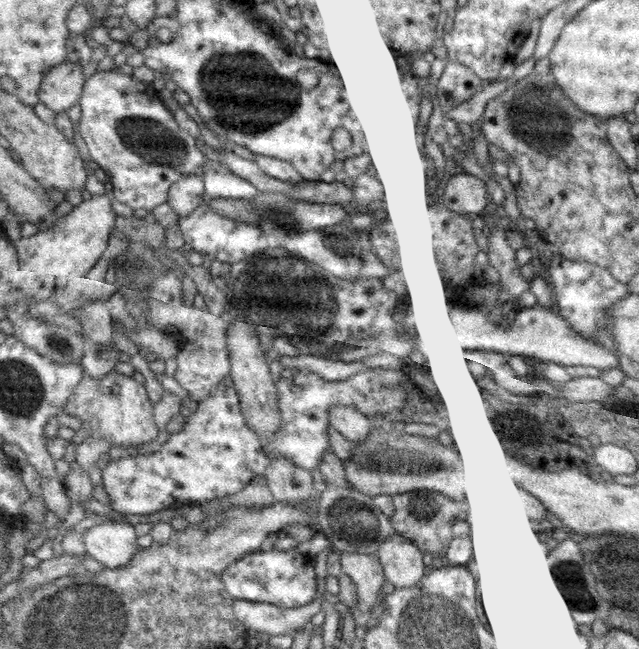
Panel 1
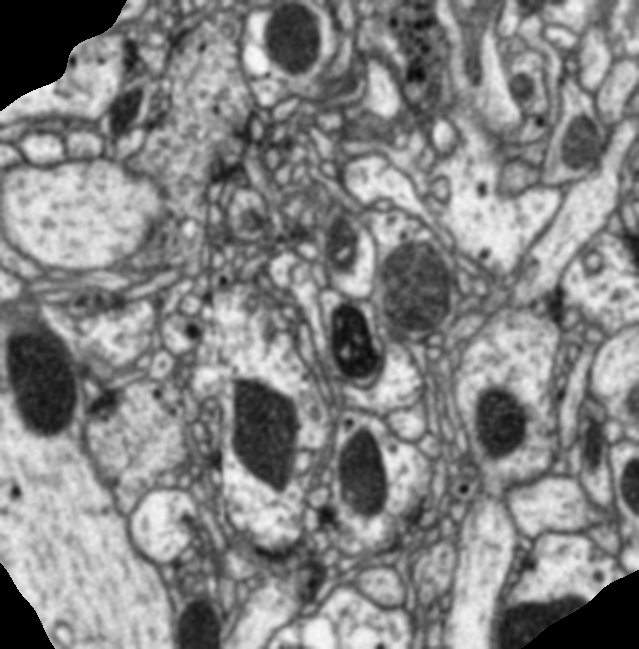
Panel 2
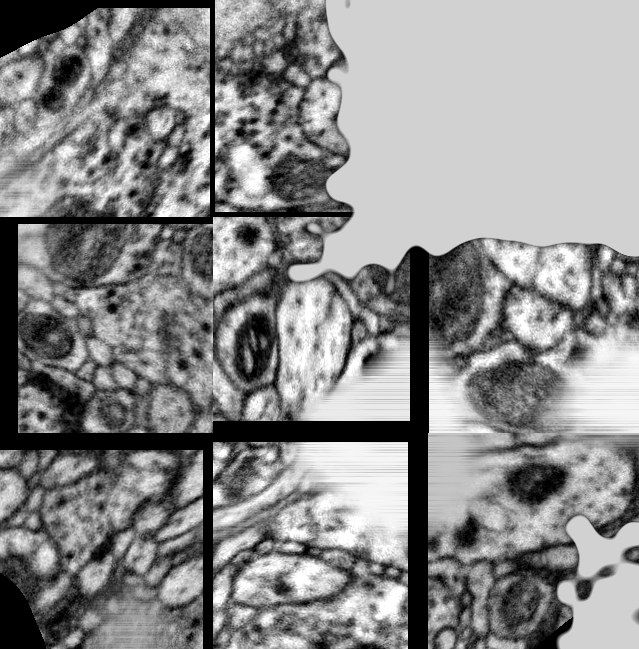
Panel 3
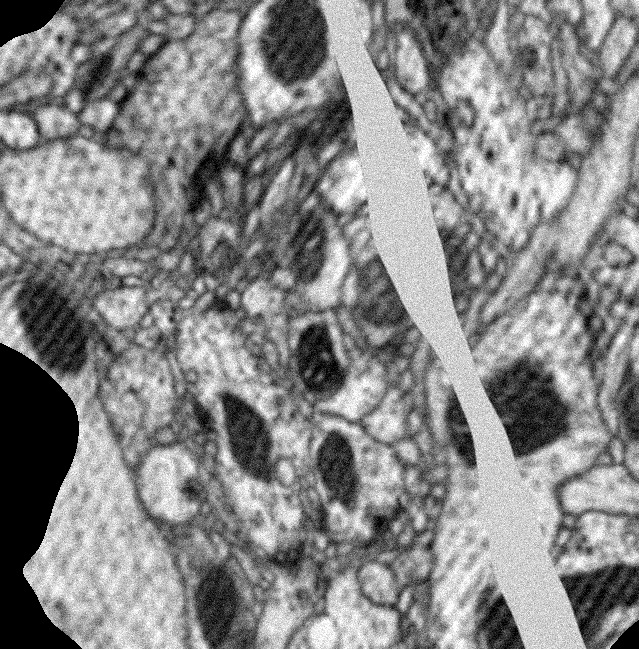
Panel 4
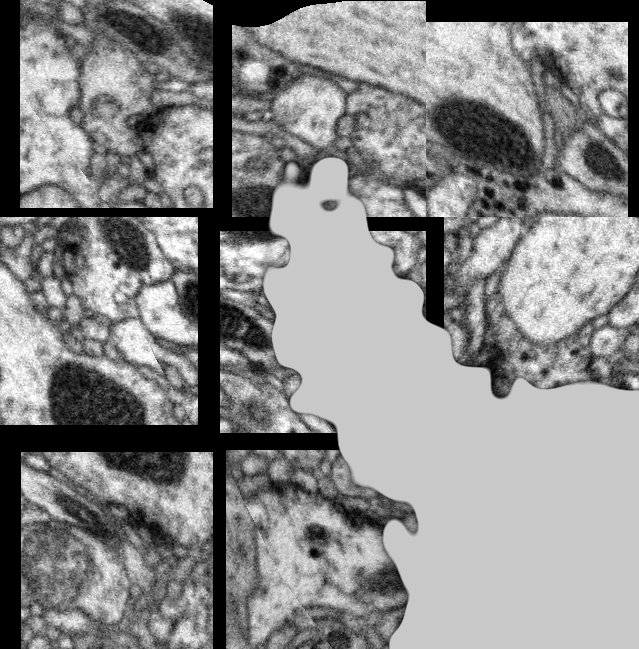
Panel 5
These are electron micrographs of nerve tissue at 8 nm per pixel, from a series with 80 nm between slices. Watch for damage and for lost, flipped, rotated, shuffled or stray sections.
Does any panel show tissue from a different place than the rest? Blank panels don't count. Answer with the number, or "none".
3

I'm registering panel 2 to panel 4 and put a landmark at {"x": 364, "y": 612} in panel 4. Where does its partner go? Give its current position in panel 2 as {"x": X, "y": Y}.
{"x": 373, "y": 615}

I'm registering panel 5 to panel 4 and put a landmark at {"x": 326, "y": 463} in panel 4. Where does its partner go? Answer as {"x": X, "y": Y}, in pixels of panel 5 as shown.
{"x": 130, "y": 235}

